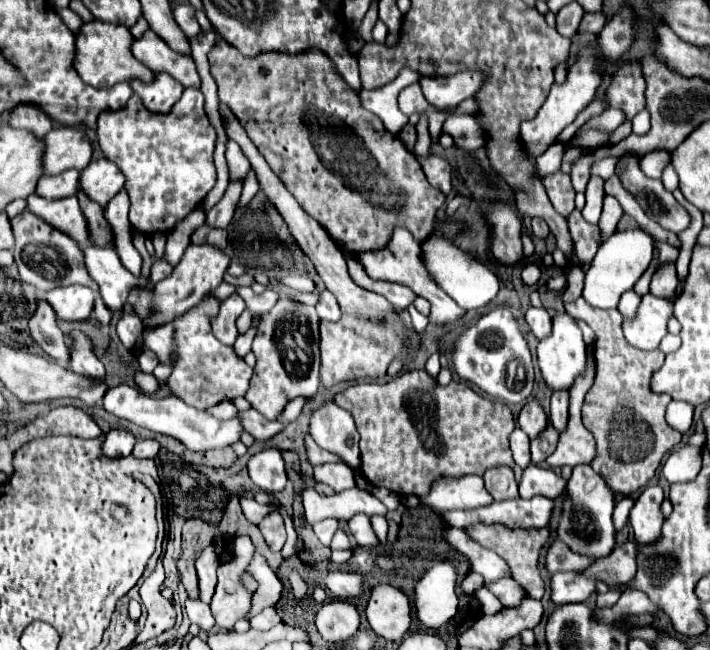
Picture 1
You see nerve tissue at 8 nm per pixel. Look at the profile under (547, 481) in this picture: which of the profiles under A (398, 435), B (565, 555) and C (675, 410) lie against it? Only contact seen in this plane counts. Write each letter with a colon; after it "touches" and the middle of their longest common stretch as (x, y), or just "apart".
A: touches (520, 476)
B: apart
C: apart

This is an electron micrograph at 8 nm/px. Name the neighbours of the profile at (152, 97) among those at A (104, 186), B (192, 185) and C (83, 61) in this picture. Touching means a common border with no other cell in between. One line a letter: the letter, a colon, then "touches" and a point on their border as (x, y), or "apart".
A: apart
B: touches (158, 111)
C: touches (142, 81)

